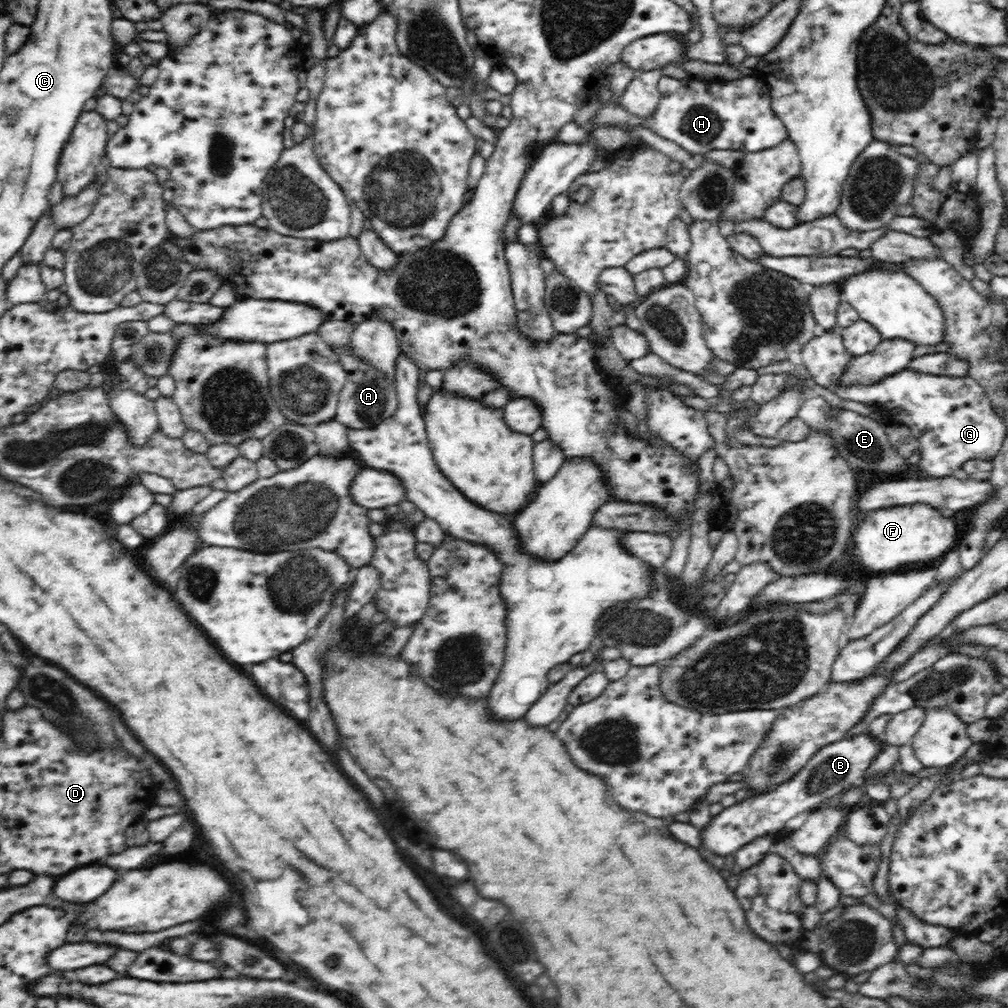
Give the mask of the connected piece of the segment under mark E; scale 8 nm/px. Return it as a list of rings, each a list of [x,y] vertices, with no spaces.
[[[817,396],[814,398],[806,399],[801,406],[801,409],[797,412],[797,417],[803,420],[814,431],[826,431],[832,439],[834,439],[834,445],[840,451],[843,459],[848,461],[848,465],[854,468],[862,468],[862,470],[868,470],[875,474],[900,474],[906,475],[909,469],[915,469],[908,463],[908,459],[904,459],[894,447],[892,443],[888,441],[888,435],[885,431],[885,422],[878,423],[875,419],[867,416],[862,416],[854,411],[841,409],[836,416],[831,414],[829,410],[829,404],[823,397]]]

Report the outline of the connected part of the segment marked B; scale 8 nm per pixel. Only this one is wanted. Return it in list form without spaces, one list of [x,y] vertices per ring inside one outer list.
[[[862,733],[820,748],[808,764],[790,780],[779,784],[775,789],[756,793],[736,803],[714,816],[714,820],[704,828],[702,844],[714,854],[734,854],[741,846],[757,836],[772,835],[786,826],[786,822],[802,812],[810,812],[838,793],[850,789],[861,782],[863,772],[870,761],[883,747],[884,740],[877,740],[869,733]]]

